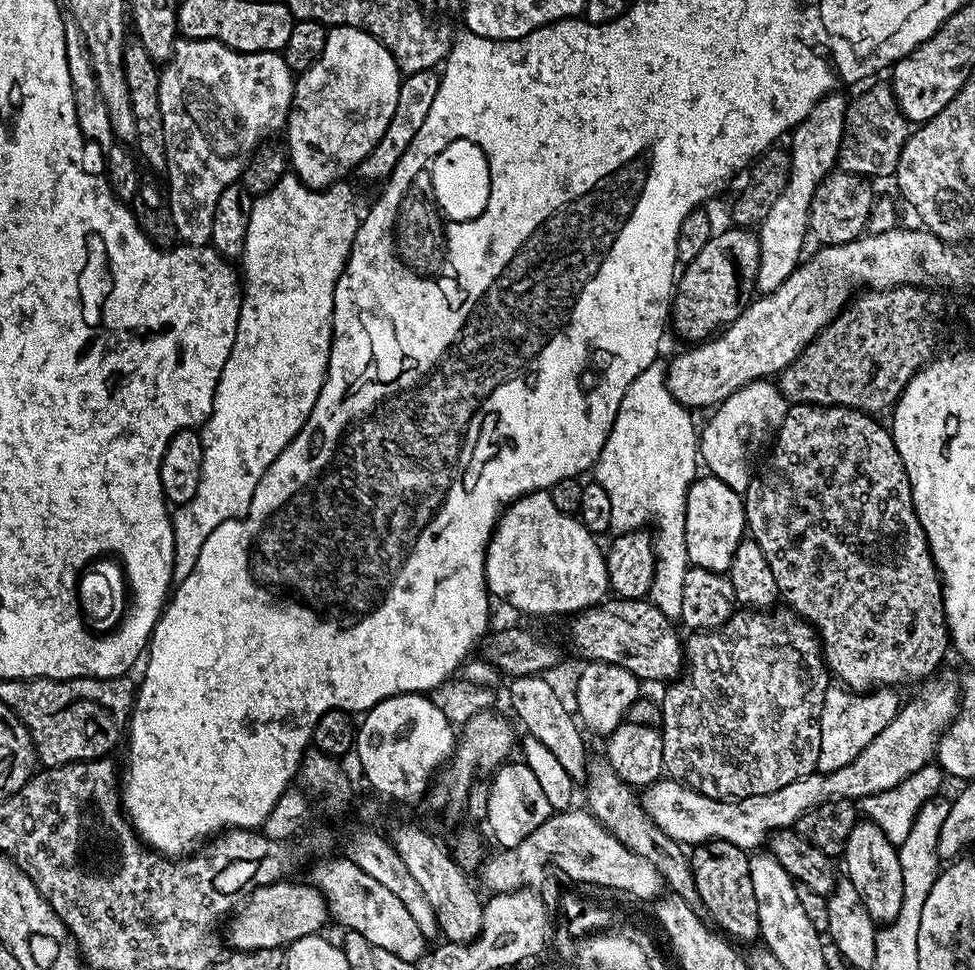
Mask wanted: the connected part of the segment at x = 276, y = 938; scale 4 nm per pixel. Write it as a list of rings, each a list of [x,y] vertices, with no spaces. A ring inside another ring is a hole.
[[[283,880],[272,883],[270,887],[256,888],[247,900],[239,907],[235,913],[236,918],[227,925],[228,940],[232,948],[237,951],[256,951],[258,949],[272,949],[285,947],[296,941],[300,937],[317,935],[328,922],[329,914],[324,896],[311,884],[294,884],[291,880]]]

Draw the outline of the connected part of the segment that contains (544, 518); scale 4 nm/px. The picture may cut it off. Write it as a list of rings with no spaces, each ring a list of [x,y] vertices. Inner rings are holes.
[[[548,490],[527,492],[513,500],[501,512],[496,529],[488,539],[484,555],[484,580],[493,597],[505,600],[512,608],[528,616],[564,616],[583,612],[601,603],[609,595],[605,553],[596,545],[597,537],[575,515],[560,513]]]

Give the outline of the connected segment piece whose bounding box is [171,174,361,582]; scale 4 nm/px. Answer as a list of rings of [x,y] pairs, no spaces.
[[[285,174],[280,181],[268,192],[255,197],[250,210],[250,226],[246,226],[246,242],[244,243],[244,255],[242,265],[242,295],[240,297],[240,313],[238,314],[238,334],[234,334],[234,346],[230,350],[230,358],[226,358],[226,366],[222,366],[222,374],[218,378],[218,386],[214,394],[214,406],[212,412],[199,429],[202,442],[202,478],[198,482],[198,490],[190,502],[179,505],[171,513],[172,529],[174,530],[174,570],[173,581],[184,580],[194,570],[194,562],[198,562],[198,554],[210,534],[218,530],[223,520],[238,520],[247,512],[250,502],[254,498],[254,490],[266,474],[266,470],[286,450],[288,443],[302,430],[306,418],[310,418],[310,410],[318,402],[318,394],[324,385],[324,379],[328,373],[330,362],[330,350],[332,349],[332,311],[334,310],[334,290],[336,280],[344,273],[344,263],[352,253],[352,243],[356,237],[356,231],[360,228],[361,217],[356,216],[356,200],[352,197],[352,188],[348,182],[329,184],[326,188],[307,188],[294,174]]]

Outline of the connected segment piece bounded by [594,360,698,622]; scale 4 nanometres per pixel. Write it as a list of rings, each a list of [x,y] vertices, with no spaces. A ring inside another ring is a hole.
[[[657,360],[627,387],[614,426],[594,465],[595,483],[610,493],[613,533],[634,532],[652,520],[656,569],[650,599],[674,622],[682,614],[682,585],[690,567],[686,550],[688,487],[698,476],[698,424],[696,428],[692,416],[670,394],[667,363]]]

